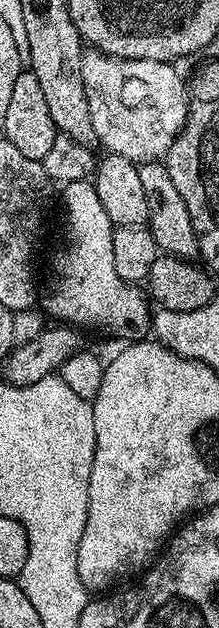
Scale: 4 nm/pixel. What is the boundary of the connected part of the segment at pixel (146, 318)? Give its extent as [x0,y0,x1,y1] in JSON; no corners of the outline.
[45,181,151,343]

